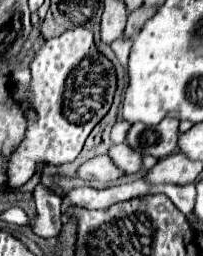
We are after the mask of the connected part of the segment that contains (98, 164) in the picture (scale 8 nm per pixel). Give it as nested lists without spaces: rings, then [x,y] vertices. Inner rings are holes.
[[[97,155],[89,161],[85,161],[83,165],[79,165],[79,169],[77,169],[77,177],[85,179],[85,181],[107,183],[107,181],[113,181],[121,175],[123,175],[123,171],[119,171],[107,155]]]

